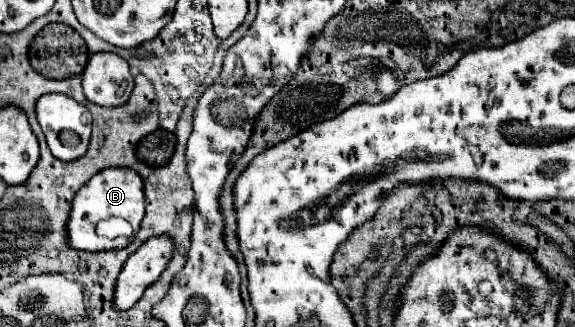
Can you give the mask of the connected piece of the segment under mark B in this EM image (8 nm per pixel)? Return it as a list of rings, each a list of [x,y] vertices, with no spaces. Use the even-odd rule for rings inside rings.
[[[108,167],[100,173],[96,173],[74,197],[72,213],[70,213],[70,221],[68,221],[70,247],[80,249],[80,251],[108,251],[108,249],[126,247],[134,239],[134,233],[140,229],[140,223],[144,219],[144,209],[146,209],[144,185],[142,185],[142,177],[136,175],[134,169]],[[110,217],[126,219],[132,225],[134,233],[130,237],[116,237],[116,239],[106,239],[106,237],[96,235],[98,221],[110,219]]]

